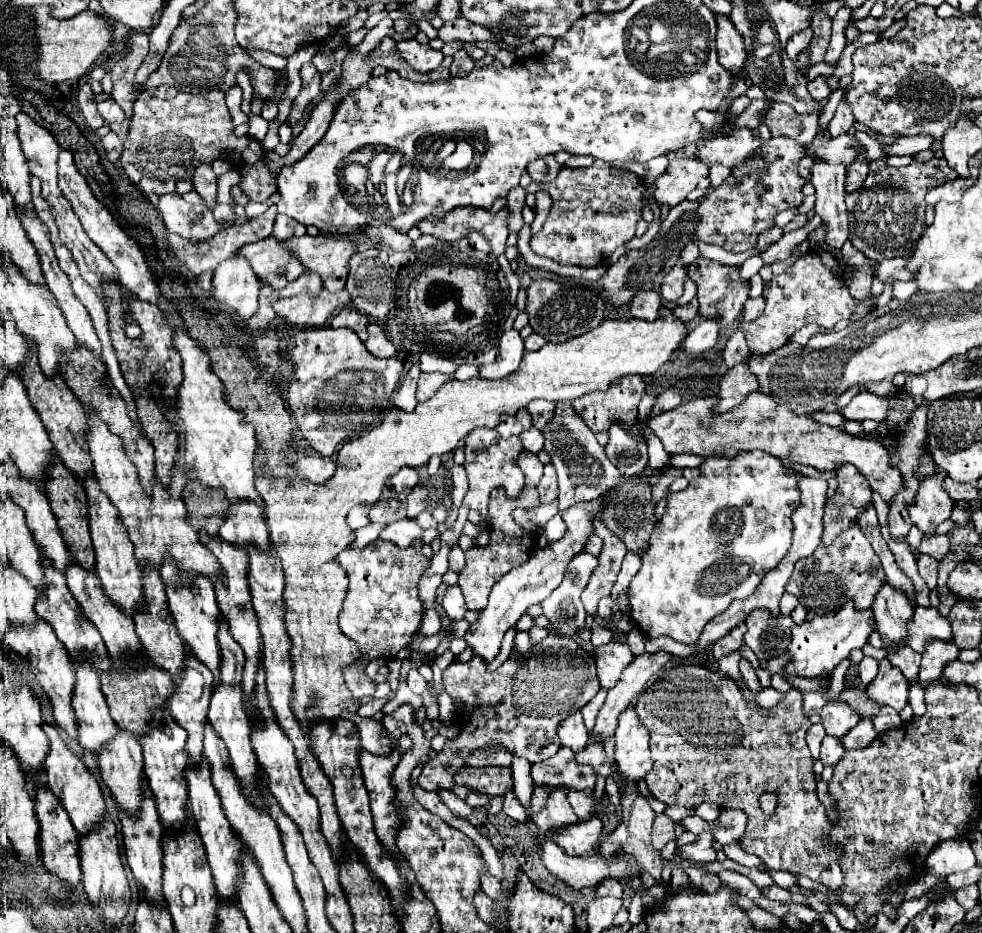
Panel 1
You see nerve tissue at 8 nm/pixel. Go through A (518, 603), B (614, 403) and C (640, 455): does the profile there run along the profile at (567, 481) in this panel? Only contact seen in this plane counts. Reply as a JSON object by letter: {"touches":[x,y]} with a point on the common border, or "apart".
{"A":{"touches":[583,501]},"B":{"touches":[582,419]},"C":{"touches":[613,462]}}

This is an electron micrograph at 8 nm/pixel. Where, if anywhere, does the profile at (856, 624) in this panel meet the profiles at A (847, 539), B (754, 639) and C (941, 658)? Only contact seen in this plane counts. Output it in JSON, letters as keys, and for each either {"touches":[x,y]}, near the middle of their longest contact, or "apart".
{"A":{"touches":[840,606]},"B":{"touches":[791,638]},"C":"apart"}

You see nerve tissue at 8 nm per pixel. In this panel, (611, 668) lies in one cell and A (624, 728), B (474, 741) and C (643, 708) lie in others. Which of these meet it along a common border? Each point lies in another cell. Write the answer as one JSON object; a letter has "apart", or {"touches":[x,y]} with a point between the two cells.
{"A":"apart","B":{"touches":[596,671]},"C":"apart"}

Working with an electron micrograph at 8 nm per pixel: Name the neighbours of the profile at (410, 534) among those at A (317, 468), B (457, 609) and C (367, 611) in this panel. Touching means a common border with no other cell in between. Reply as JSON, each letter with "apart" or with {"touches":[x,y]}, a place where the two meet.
{"A":"apart","B":"apart","C":{"touches":[394,543]}}

